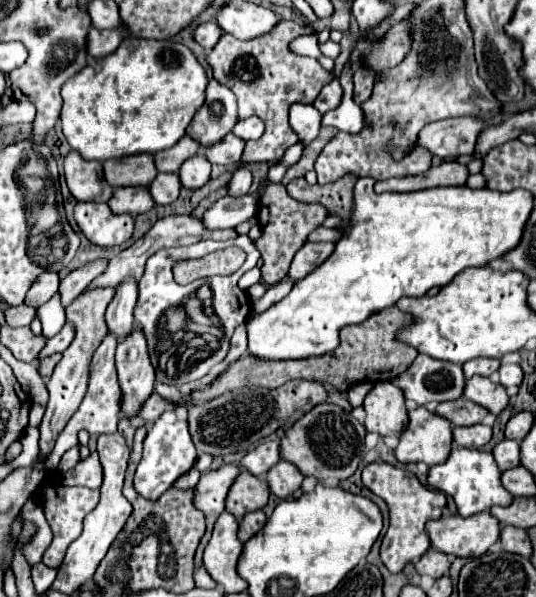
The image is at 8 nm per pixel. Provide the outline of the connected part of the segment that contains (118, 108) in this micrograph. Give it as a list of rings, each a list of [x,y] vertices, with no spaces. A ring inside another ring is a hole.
[[[128,35],[114,53],[94,59],[64,83],[63,134],[86,161],[158,153],[186,133],[192,117],[204,105],[206,83],[206,71],[186,45]]]

